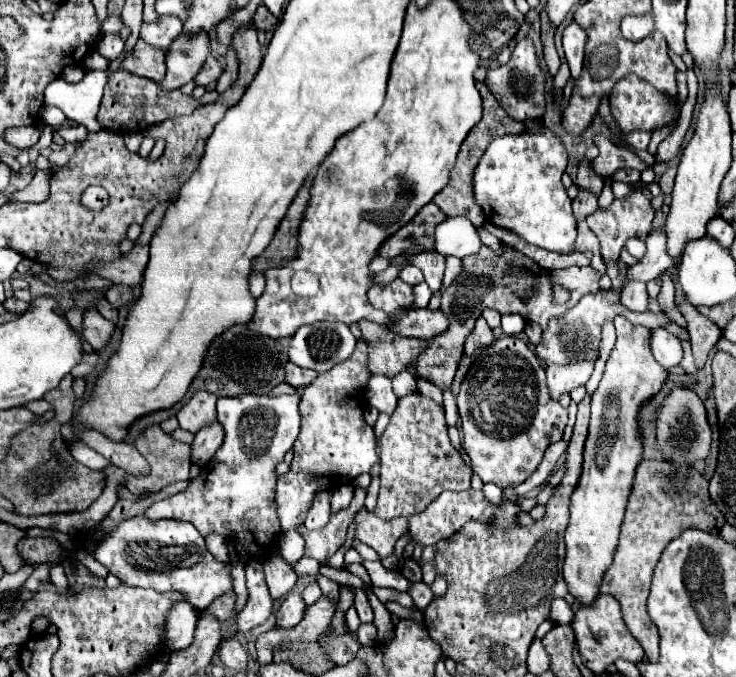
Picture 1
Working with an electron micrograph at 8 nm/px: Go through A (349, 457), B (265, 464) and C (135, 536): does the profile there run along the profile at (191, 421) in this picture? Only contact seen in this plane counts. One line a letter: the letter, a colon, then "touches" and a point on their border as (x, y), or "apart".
A: apart
B: touches (215, 408)
C: apart

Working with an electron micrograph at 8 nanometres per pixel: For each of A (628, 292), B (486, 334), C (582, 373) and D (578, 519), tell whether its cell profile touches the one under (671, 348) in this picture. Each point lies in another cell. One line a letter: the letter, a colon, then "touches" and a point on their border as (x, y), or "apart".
A: apart
B: apart
C: apart
D: touches (652, 354)

